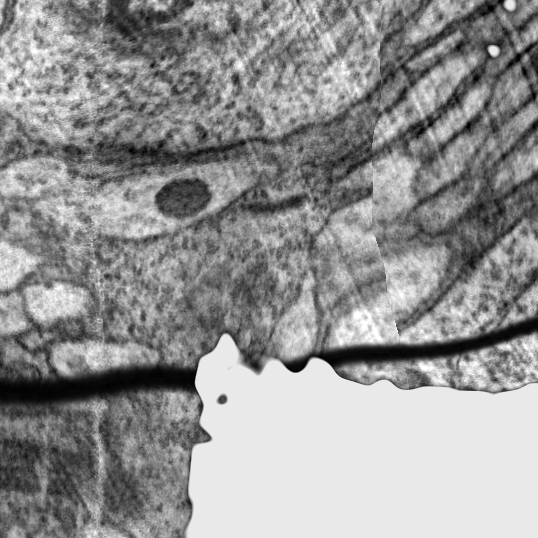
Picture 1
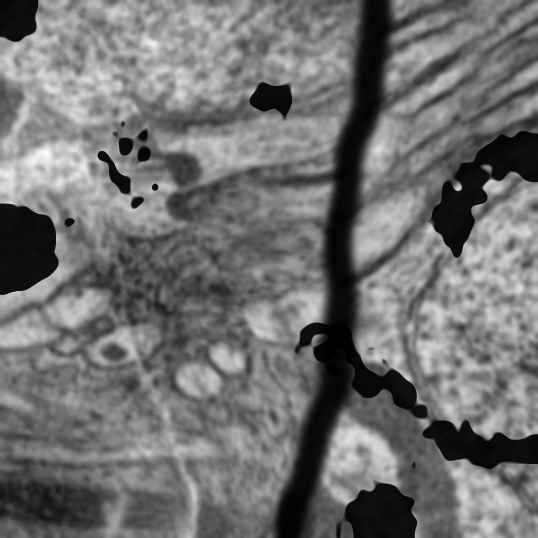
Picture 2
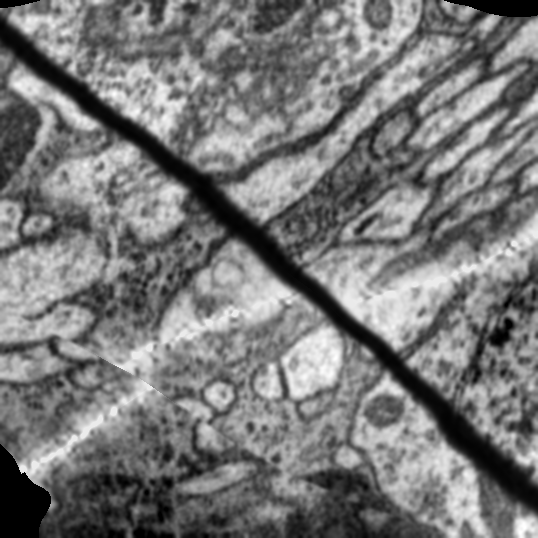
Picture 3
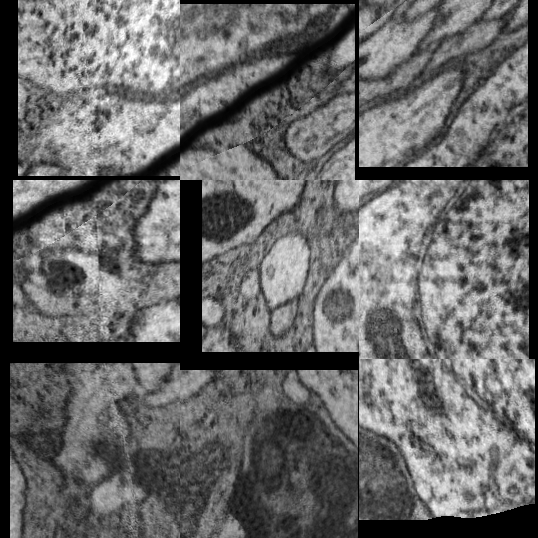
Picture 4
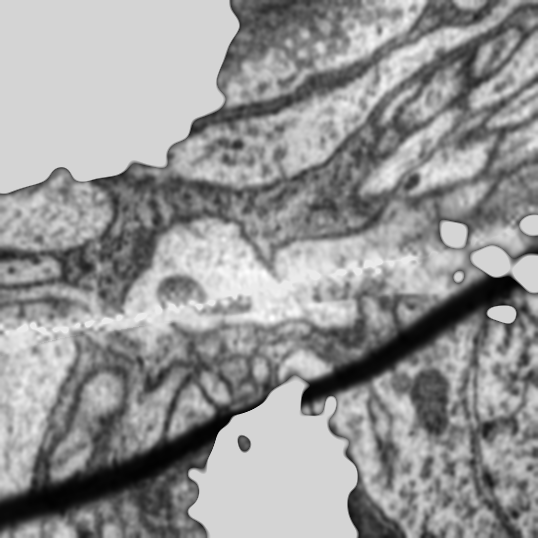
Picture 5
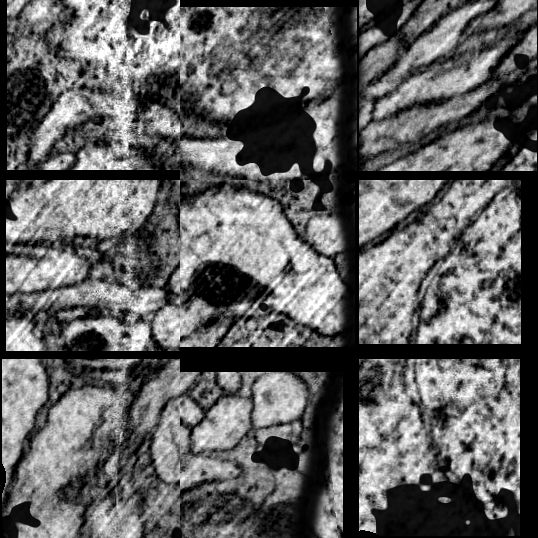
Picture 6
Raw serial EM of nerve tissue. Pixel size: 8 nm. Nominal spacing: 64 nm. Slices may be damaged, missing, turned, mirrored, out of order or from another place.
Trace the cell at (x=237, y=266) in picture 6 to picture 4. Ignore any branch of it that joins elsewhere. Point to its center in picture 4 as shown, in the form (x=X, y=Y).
(x=241, y=185)

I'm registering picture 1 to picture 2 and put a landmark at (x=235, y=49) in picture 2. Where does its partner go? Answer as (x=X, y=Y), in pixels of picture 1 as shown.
(x=232, y=84)

